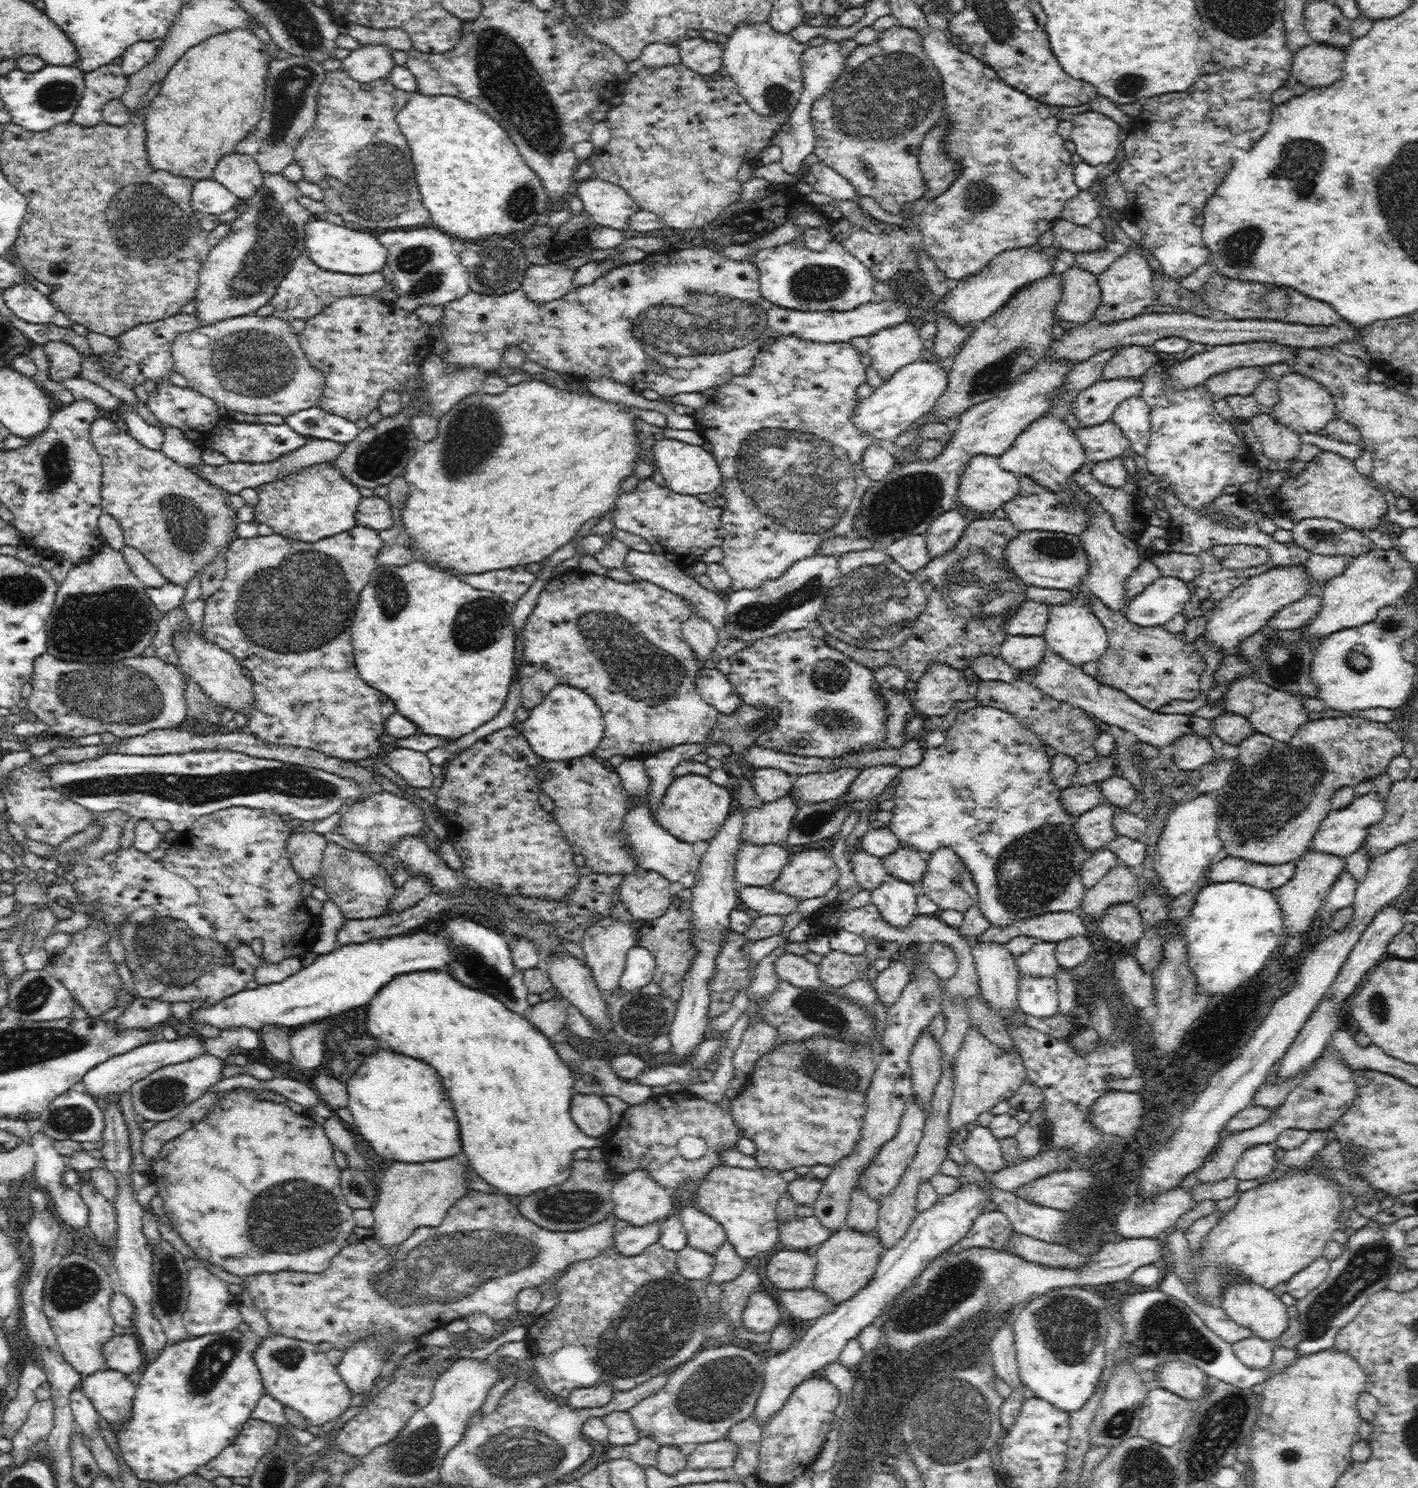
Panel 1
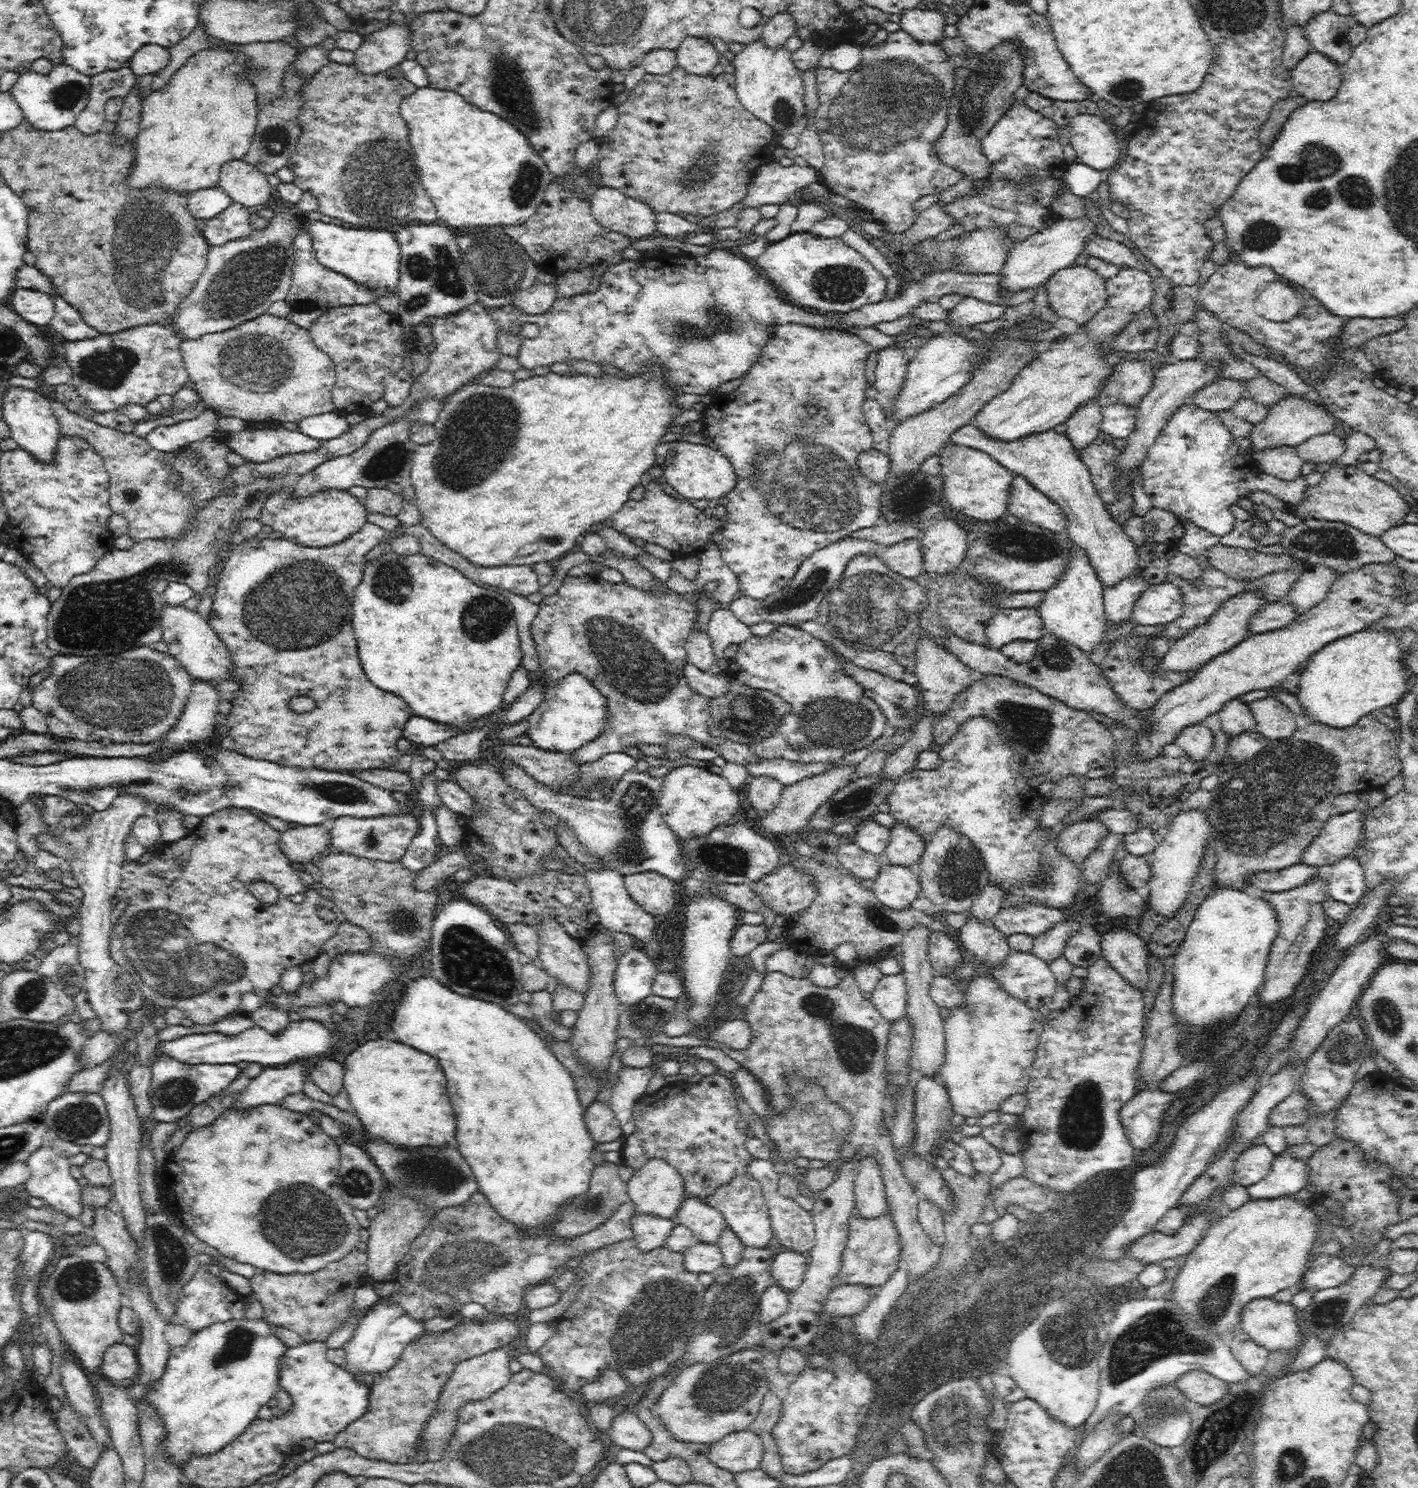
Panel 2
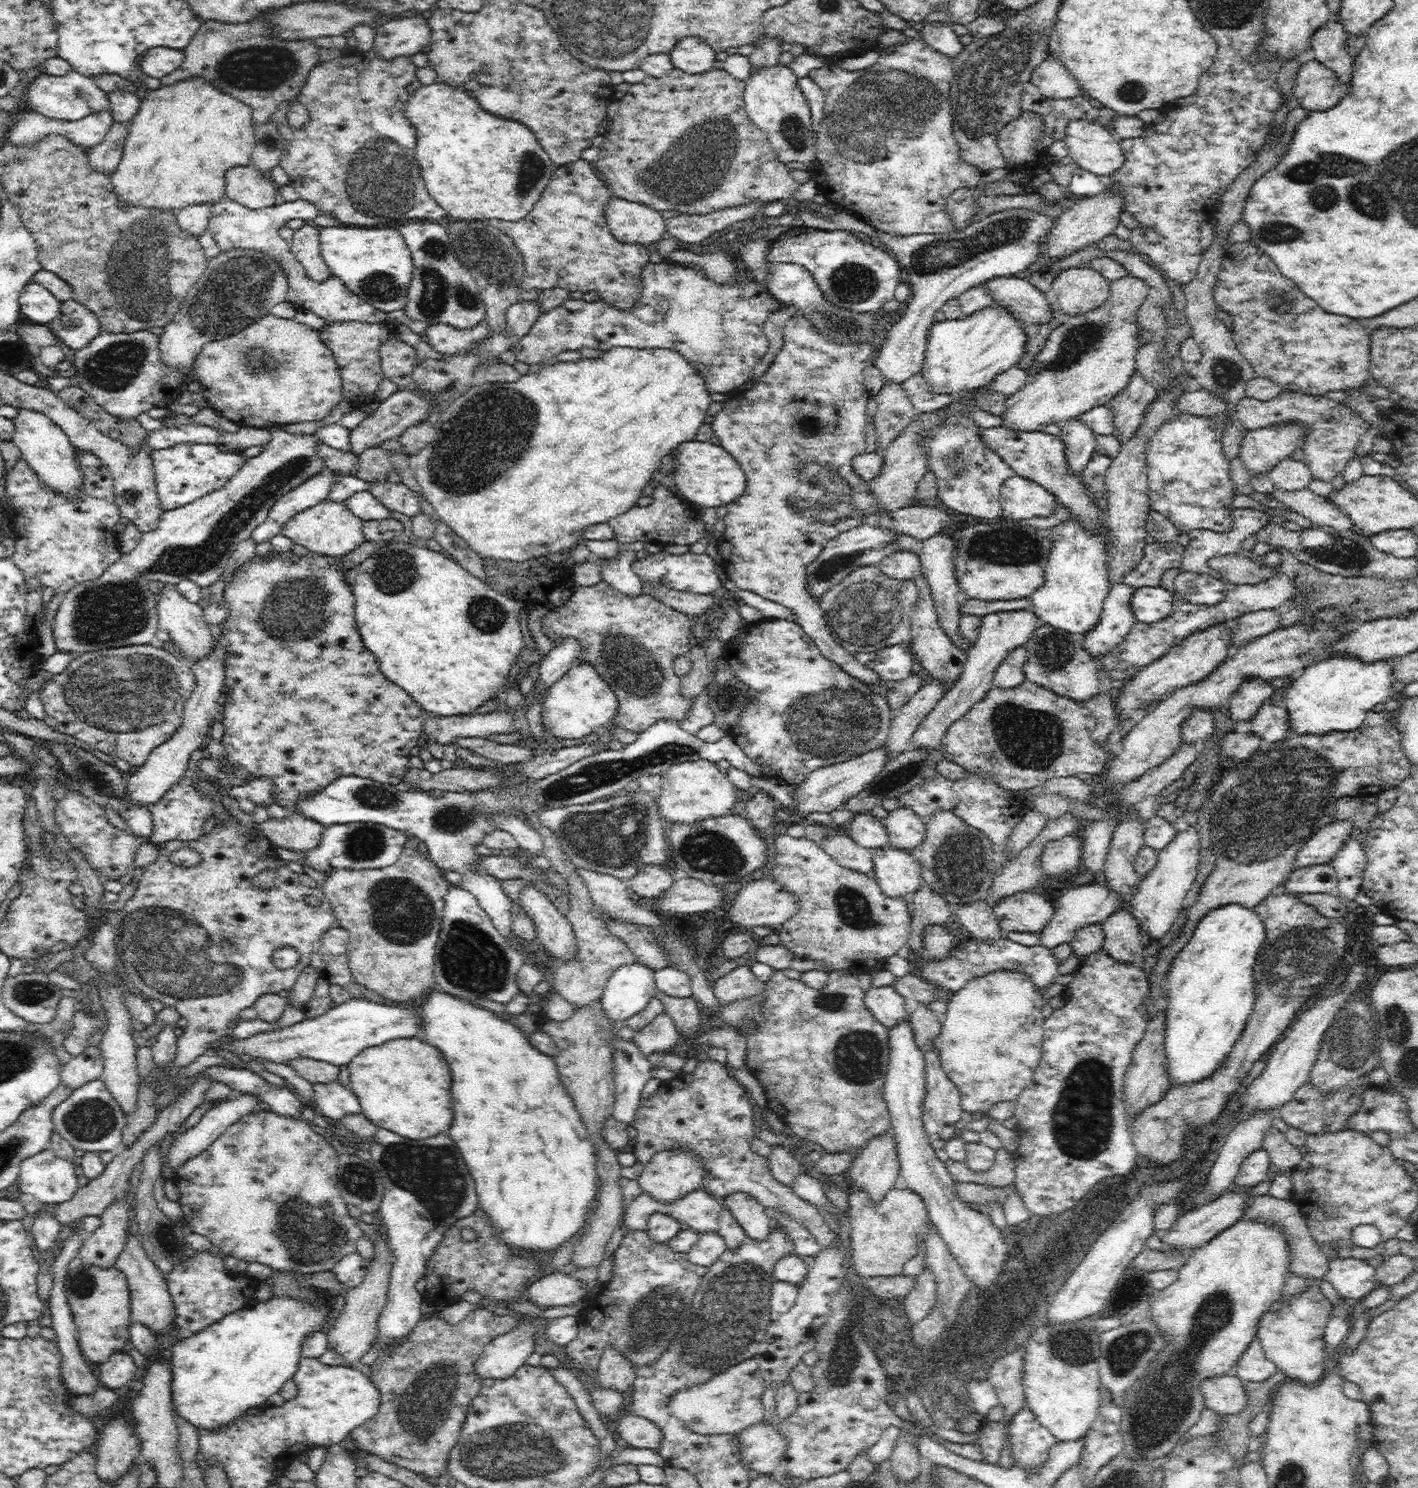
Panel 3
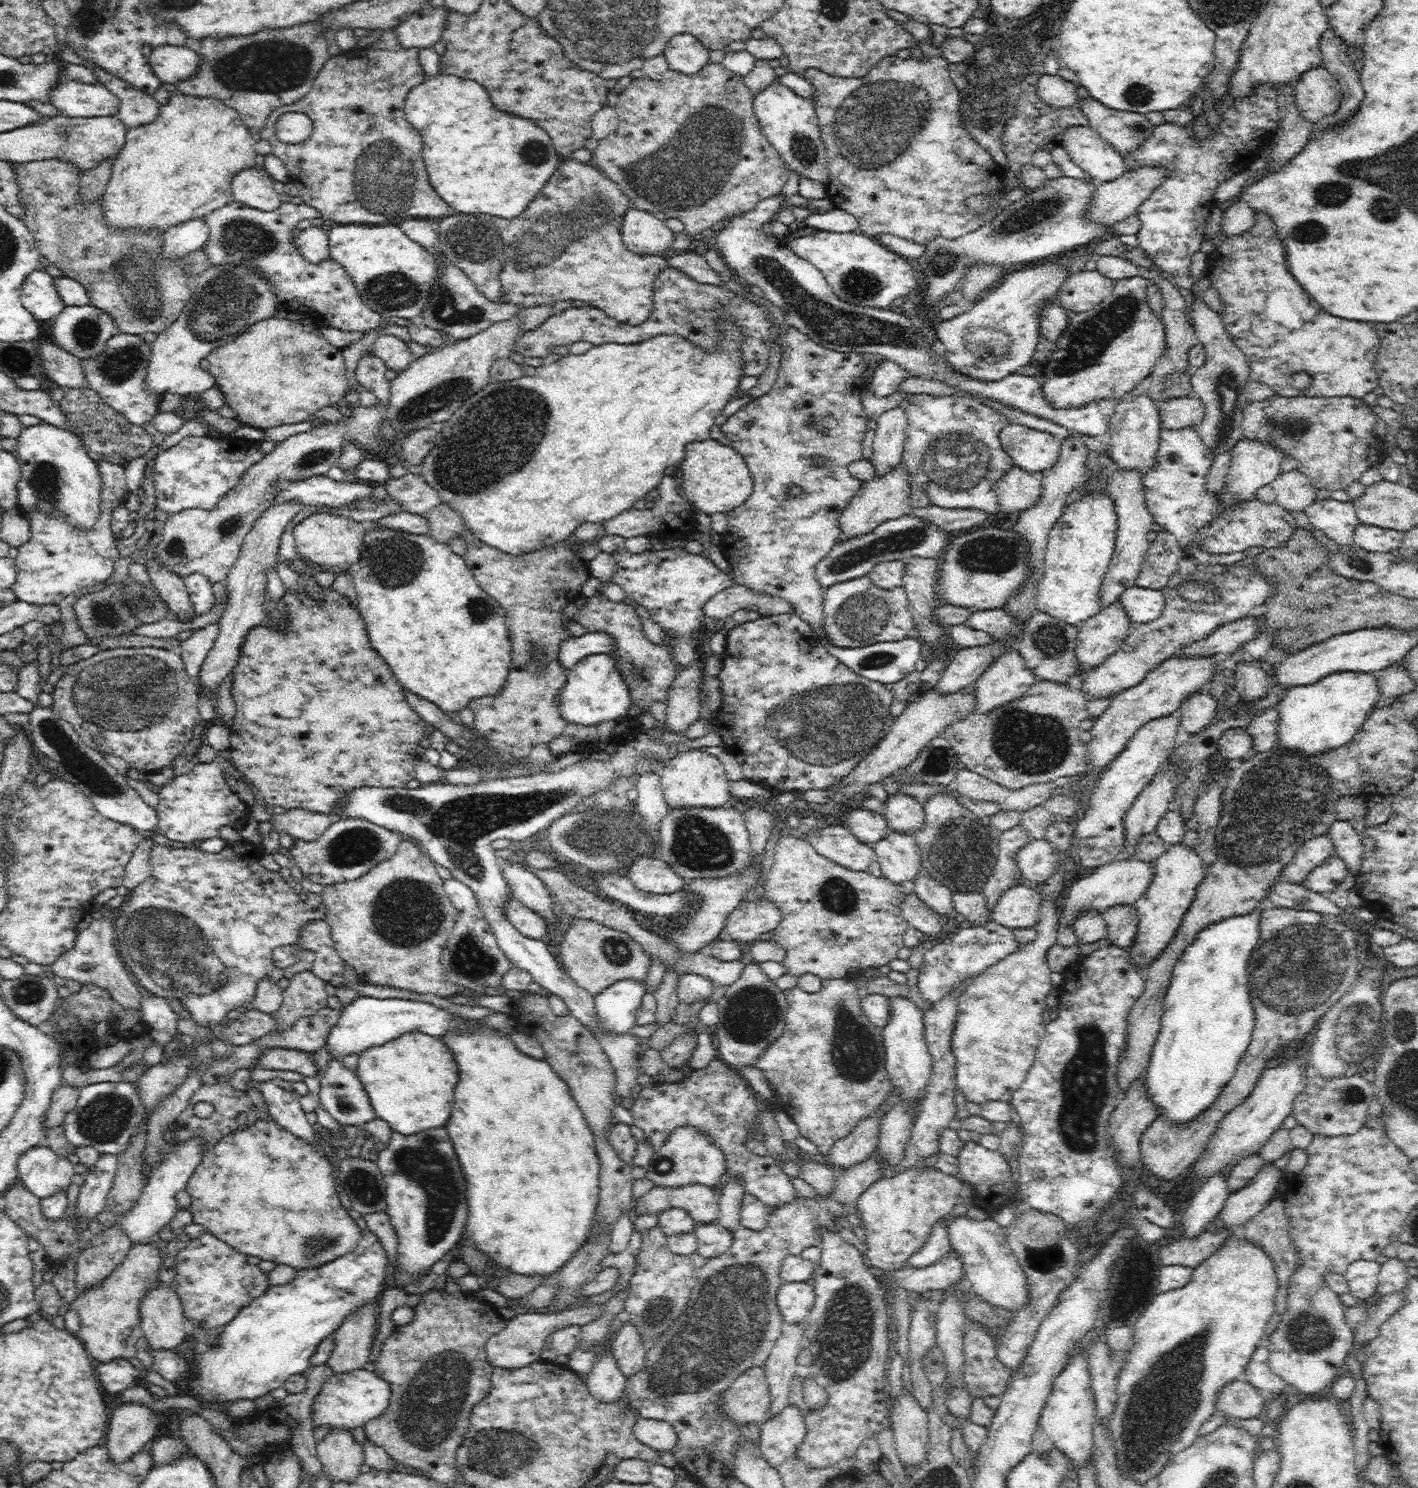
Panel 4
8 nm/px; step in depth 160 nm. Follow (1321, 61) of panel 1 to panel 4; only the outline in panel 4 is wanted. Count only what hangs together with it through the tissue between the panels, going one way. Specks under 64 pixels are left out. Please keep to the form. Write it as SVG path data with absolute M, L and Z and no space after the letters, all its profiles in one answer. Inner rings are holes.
M1324 67L1310 68L1295 84L1295 103L1310 122L1330 120L1339 109L1342 89Z

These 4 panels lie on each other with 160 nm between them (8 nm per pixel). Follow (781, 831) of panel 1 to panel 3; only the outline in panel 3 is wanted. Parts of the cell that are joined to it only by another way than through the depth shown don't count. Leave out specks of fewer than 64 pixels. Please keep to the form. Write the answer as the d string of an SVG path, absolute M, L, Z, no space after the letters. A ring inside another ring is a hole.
M884 746L865 752L852 760L846 760L846 762L840 762L838 764L830 764L830 766L824 766L816 768L814 772L810 772L806 776L806 780L796 785L794 790L793 802L795 806L789 810L795 812L795 822L807 821L808 814L810 812L832 812L832 810L840 809L846 800L850 800L850 797L856 796L860 790L864 790L880 772L882 768L886 766L888 762L886 757L886 749Z

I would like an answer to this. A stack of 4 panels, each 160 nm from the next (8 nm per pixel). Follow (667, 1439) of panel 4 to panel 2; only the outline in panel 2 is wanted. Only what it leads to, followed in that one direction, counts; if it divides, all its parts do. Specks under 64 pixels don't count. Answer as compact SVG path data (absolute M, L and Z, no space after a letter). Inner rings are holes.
M633 1409L614 1416L608 1433L614 1445L630 1450L642 1451L652 1442L652 1433Z

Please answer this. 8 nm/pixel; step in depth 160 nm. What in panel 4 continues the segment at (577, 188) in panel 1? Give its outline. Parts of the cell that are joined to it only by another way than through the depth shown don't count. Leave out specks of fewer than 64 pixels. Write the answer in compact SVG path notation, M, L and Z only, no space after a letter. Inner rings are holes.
M630 207L622 220L622 240L632 253L667 257L676 233L651 212Z

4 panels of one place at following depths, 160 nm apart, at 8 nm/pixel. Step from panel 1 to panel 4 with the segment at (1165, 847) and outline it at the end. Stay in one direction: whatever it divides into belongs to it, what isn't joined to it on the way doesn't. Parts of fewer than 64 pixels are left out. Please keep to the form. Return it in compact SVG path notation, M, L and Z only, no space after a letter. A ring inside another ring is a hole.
M1181 843L1174 844L1170 850L1167 849L1154 864L1155 874L1151 886L1134 904L1139 924L1136 938L1128 948L1131 963L1142 971L1144 968L1140 967L1148 966L1170 944L1196 897L1196 890L1205 878L1202 858L1196 850Z

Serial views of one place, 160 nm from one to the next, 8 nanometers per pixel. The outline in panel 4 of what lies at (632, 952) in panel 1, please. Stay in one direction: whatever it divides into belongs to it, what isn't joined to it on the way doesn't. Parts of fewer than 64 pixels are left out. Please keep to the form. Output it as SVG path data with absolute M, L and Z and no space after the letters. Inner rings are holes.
M620 980L600 992L594 997L599 1030L612 1034L630 1033L646 993L645 983L632 980Z

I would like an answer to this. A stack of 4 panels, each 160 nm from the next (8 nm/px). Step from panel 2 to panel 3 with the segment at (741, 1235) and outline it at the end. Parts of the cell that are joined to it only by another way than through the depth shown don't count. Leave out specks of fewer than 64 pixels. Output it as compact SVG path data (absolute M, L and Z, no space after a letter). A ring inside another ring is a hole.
M734 1192L724 1196L720 1201L732 1211L734 1219L744 1228L746 1236L751 1240L763 1241L772 1231L770 1213L751 1194Z

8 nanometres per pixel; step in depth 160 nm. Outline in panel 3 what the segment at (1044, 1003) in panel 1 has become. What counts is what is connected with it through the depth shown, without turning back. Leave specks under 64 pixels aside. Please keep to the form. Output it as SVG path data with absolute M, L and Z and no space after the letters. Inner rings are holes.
M962 931L957 933L951 952L943 959L926 961L921 968L921 974L926 981L954 994L964 988L970 980L985 976L986 973L993 973L997 970L1018 971L1028 975L1029 980L1033 980L1036 989L1041 994L1045 994L1046 990L1054 984L1058 966L1052 949L1046 948L1046 946L1018 944L1018 942L1008 939L1005 932L1002 932L1000 938L996 940L984 941L971 938L970 934Z

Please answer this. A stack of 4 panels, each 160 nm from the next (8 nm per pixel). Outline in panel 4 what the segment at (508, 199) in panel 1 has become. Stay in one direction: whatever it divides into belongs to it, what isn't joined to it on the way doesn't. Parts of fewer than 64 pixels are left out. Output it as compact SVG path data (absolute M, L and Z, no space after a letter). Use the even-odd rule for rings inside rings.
M440 74L427 77L422 84L410 90L404 103L405 119L422 134L424 162L430 174L430 184L459 213L497 216L513 219L520 216L536 195L544 188L562 160L556 152L550 135L534 123L514 113L494 108L490 93L474 80L456 75Z

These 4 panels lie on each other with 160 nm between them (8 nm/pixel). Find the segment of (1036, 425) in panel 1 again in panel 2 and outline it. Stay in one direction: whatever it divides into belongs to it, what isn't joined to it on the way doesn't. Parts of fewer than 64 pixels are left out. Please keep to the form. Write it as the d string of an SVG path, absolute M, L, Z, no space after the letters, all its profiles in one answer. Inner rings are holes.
M968 424L952 434L950 444L987 452L1016 476L1026 478L1034 488L1058 505L1066 516L1066 529L1070 540L1086 551L1086 558L1104 587L1112 587L1133 574L1139 561L1136 544L1132 543L1132 539L1114 519L1112 509L1106 506L1096 493L1098 490L1092 482L1084 457L1078 454L1068 434L1058 434L1051 429L1004 444L989 439L974 425Z

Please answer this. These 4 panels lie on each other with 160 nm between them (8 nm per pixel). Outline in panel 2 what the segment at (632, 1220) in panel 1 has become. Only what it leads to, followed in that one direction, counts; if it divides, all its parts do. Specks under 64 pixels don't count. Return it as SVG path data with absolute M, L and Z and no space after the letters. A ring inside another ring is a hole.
M653 1158L635 1169L631 1179L626 1182L627 1200L634 1203L634 1211L642 1215L654 1215L665 1219L676 1219L677 1210L684 1198L682 1175L666 1160Z

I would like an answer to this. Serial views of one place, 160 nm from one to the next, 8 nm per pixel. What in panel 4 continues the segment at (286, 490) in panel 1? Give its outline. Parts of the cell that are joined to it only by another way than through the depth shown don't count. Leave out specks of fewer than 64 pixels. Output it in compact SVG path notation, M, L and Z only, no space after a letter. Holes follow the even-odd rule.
M316 512L294 526L297 556L319 564L323 570L333 572L335 576L340 572L354 570L361 557L365 530L366 524L357 520L350 520L340 514Z

